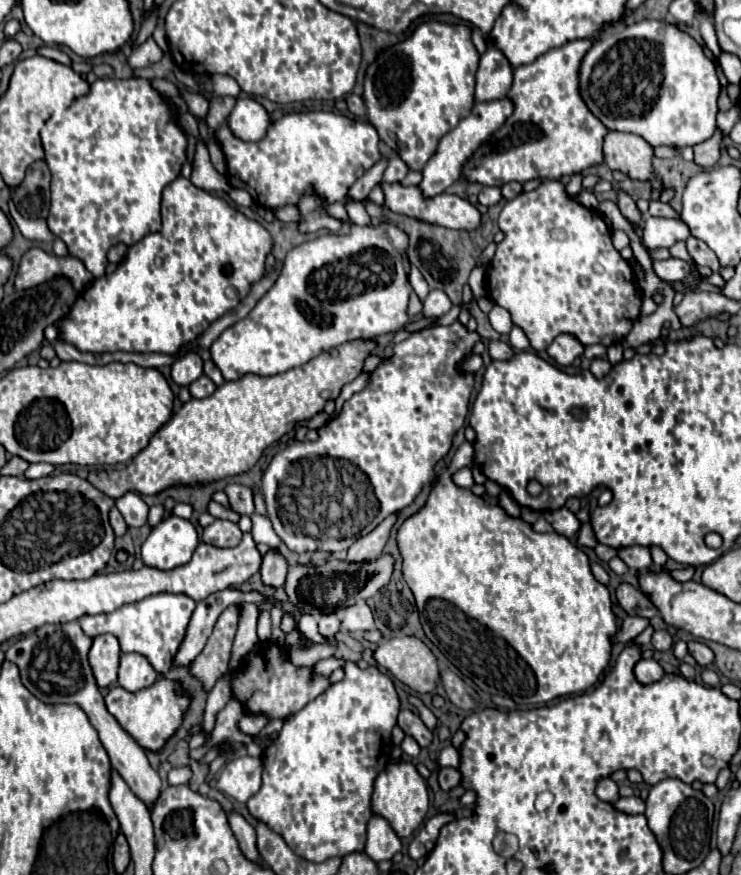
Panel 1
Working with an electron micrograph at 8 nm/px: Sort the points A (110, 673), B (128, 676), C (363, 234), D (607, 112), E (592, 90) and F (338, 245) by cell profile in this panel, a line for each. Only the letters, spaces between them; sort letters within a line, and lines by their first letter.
A
B
C F
D E

